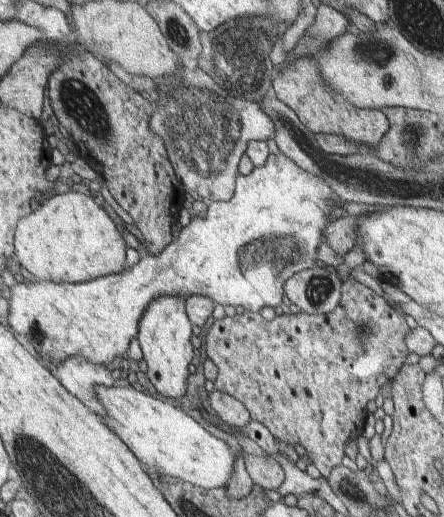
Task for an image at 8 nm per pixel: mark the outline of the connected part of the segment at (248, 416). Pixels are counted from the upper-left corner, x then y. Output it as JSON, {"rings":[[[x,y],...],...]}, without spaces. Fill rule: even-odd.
{"rings":[[[215,389],[210,395],[211,404],[225,423],[240,429],[252,424],[253,418],[249,408],[231,394]]]}

